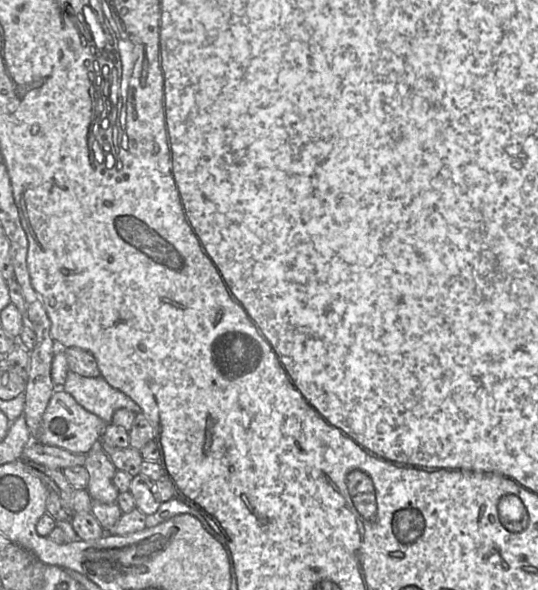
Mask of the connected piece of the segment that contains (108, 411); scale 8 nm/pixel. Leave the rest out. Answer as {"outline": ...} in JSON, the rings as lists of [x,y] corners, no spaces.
{"outline":[[[69,370],[62,389],[107,424],[117,409],[126,408],[136,414],[141,411],[133,399],[111,386],[101,375],[85,377]]]}

